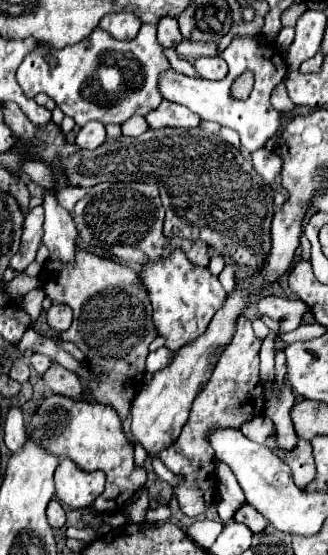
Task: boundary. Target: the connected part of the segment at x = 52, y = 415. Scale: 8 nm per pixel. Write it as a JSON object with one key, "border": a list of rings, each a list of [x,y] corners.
{"border":[[[52,393],[44,397],[34,411],[36,413],[26,417],[28,439],[46,451],[52,451],[52,455],[60,459],[72,459],[84,471],[102,469],[106,473],[106,489],[94,503],[94,509],[98,513],[124,511],[132,493],[146,483],[146,471],[134,467],[134,447],[124,437],[122,423],[114,407],[92,399],[70,399]]]}

